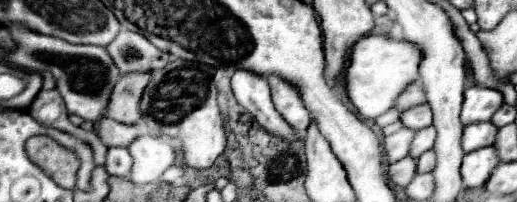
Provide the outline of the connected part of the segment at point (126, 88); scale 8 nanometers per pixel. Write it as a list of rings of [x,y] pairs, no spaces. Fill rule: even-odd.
[[[152,74],[122,76],[112,90],[106,114],[112,114],[112,118],[116,118],[118,122],[134,124],[142,116],[140,108],[138,108],[138,102],[140,102],[144,86],[150,78],[152,78]]]

